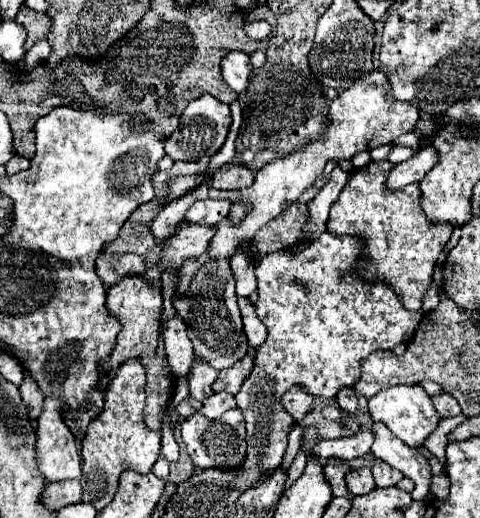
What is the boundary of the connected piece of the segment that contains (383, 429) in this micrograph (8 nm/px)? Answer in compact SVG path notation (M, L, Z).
M374 423L372 429L376 433L372 453L380 457L384 463L388 463L390 467L402 471L404 477L416 483L412 491L412 499L426 499L430 491L430 479L432 479L428 459L420 455L416 449L406 447L406 443L398 441L396 435L392 435L392 431L386 425Z

